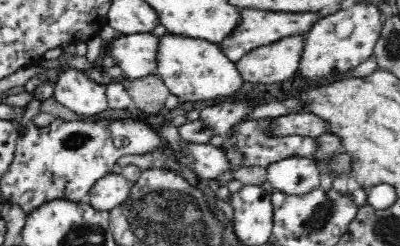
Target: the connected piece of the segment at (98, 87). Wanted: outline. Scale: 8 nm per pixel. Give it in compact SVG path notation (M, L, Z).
M75 68L65 69L54 84L54 98L77 115L97 119L108 107L106 83L89 80Z

